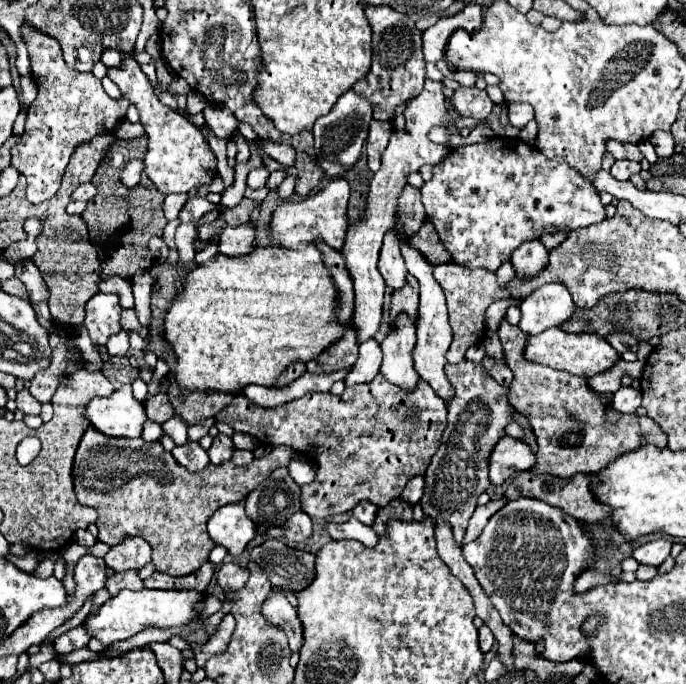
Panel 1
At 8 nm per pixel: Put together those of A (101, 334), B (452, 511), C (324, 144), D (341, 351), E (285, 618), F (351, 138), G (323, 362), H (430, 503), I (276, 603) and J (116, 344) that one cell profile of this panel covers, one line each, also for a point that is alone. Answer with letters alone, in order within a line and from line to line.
A
B H
C F
D G
E I
J

